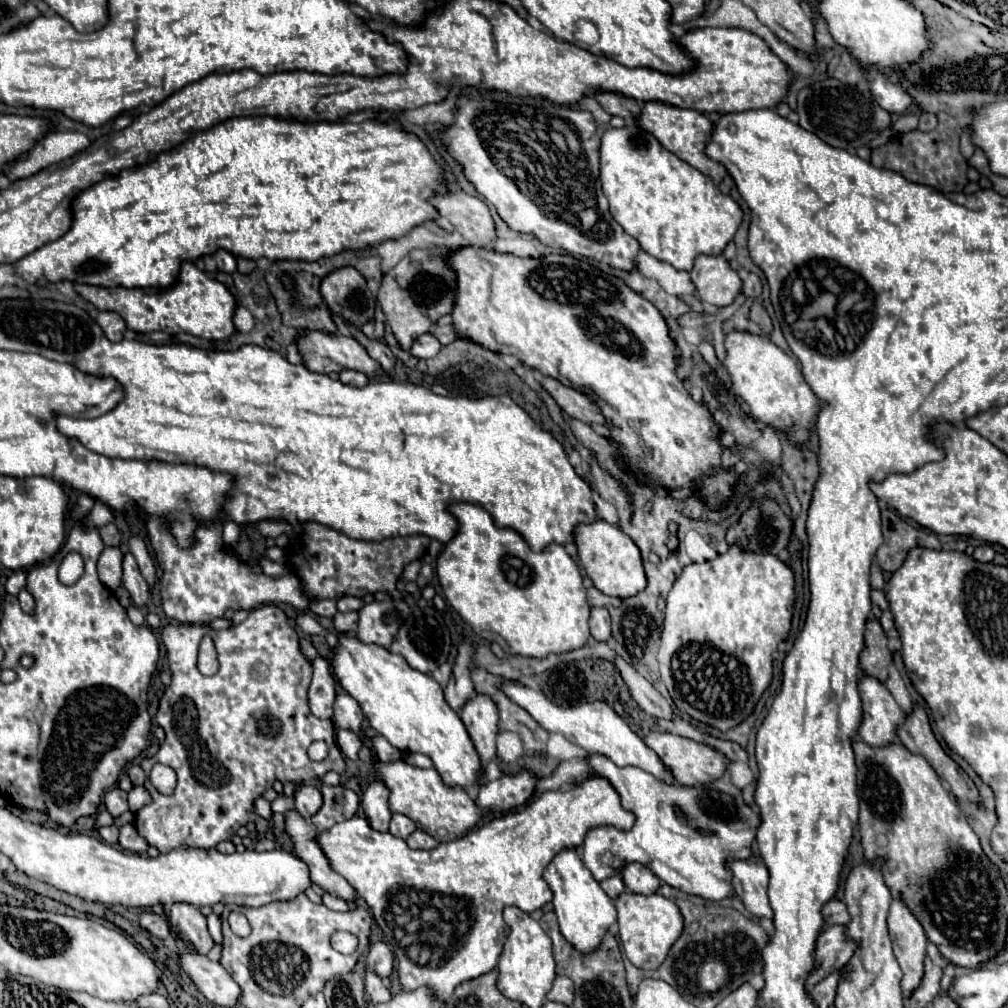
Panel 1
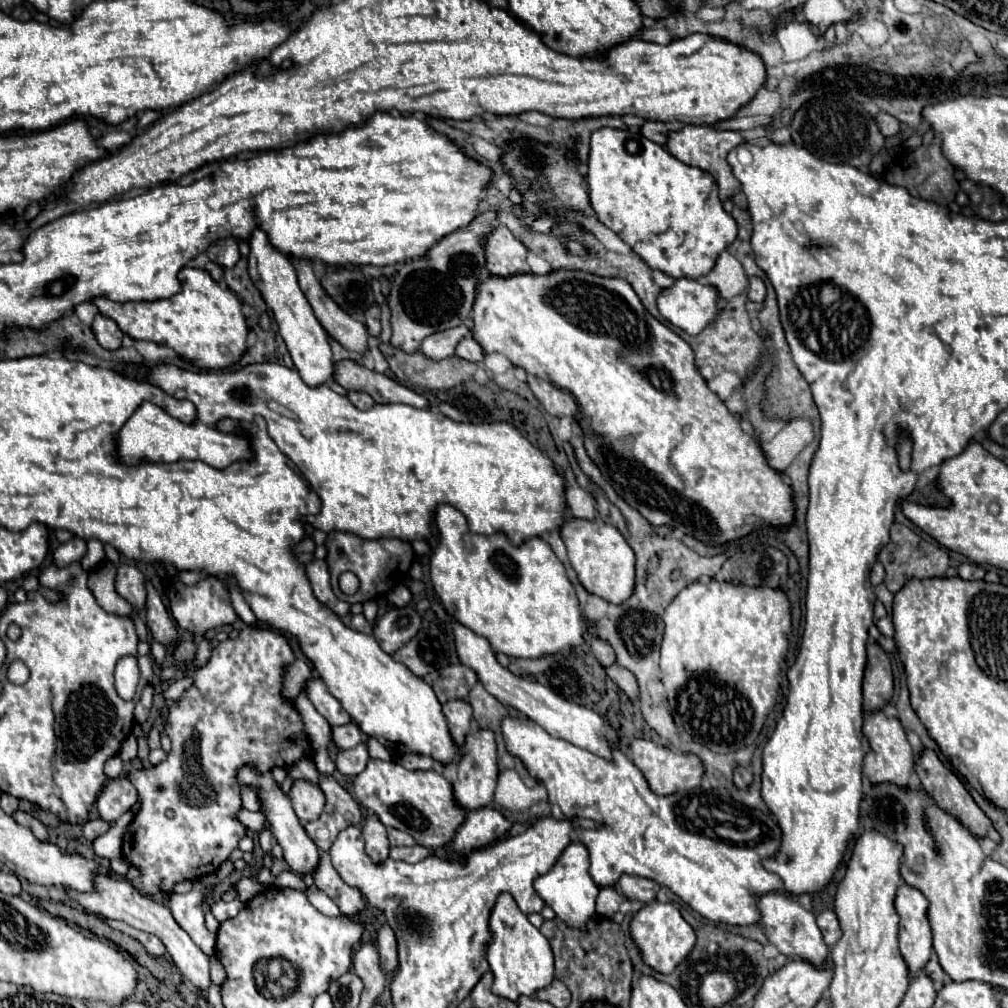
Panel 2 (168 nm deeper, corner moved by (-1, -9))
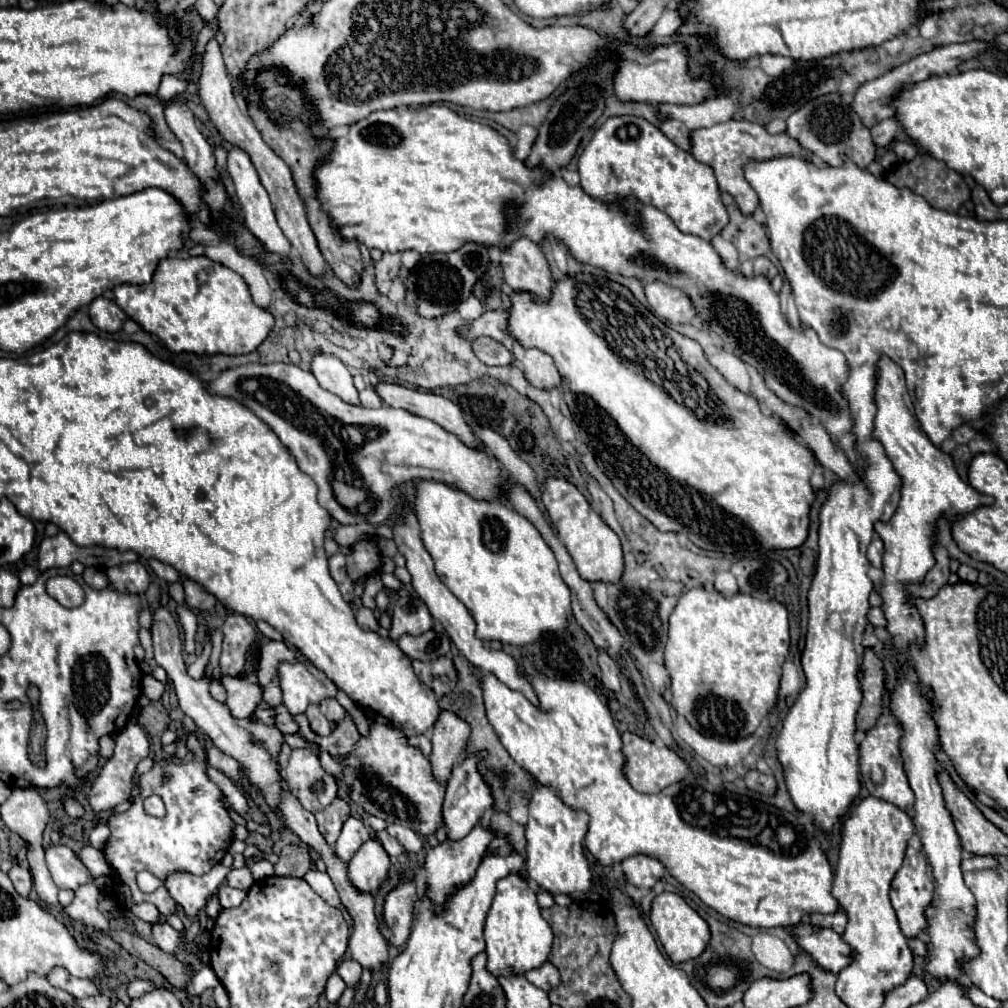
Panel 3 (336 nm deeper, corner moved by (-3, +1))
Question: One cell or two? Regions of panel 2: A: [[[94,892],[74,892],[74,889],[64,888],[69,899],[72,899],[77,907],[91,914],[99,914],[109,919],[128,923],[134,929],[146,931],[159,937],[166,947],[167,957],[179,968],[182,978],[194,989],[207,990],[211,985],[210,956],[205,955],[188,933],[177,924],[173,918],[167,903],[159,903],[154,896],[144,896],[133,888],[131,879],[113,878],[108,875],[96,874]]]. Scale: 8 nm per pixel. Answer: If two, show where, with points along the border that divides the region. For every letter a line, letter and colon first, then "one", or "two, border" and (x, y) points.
A: one

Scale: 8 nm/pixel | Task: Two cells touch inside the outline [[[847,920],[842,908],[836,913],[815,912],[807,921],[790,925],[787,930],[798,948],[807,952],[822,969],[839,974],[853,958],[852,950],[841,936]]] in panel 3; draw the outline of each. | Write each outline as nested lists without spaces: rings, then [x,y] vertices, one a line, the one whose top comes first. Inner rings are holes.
[[[839,908],[836,913],[824,914],[815,912],[808,919],[813,926],[826,927],[840,935],[845,931],[847,920],[845,910],[842,908]]]
[[[807,920],[790,925],[787,930],[798,948],[807,952],[822,969],[839,974],[851,963],[852,950],[843,942],[842,936],[832,929],[813,926]]]

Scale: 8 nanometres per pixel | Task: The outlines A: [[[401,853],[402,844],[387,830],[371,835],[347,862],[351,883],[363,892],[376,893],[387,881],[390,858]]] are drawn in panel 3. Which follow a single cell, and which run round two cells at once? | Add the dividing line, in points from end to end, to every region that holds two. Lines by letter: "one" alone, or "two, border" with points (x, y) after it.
A: two, border (375, 834), (382, 846), (390, 857)

